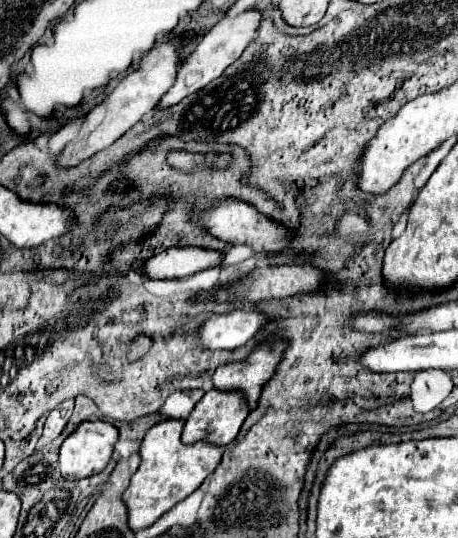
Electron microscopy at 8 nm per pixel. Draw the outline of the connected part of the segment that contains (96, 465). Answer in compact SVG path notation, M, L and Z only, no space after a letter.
M83 421L61 445L59 467L61 467L63 479L77 481L77 479L101 473L107 467L107 463L111 461L113 447L115 447L117 439L119 439L119 431L117 431L117 427L113 423L107 423L107 421Z

